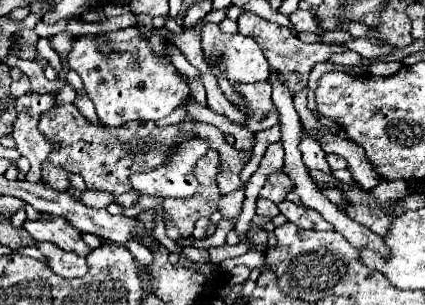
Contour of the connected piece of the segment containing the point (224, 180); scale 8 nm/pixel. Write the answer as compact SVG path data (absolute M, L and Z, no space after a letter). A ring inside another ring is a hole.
M202 123L200 135L204 135L204 139L208 139L208 143L212 143L212 149L216 149L220 153L218 185L220 185L222 195L240 189L242 187L240 173L244 171L244 167L252 159L252 153L244 151L244 149L236 149L232 143L226 141L226 135L214 125Z

